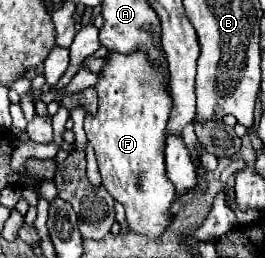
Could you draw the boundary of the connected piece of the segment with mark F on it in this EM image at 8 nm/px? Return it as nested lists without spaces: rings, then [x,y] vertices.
[[[143,50],[133,54],[111,54],[111,60],[103,68],[101,80],[95,88],[99,94],[99,112],[95,116],[85,118],[85,134],[95,150],[105,190],[125,206],[129,230],[153,242],[161,240],[167,226],[175,218],[169,212],[171,202],[175,200],[175,186],[165,172],[165,130],[173,102],[165,88],[167,88],[165,74],[161,74],[161,70],[153,68],[147,62]]]

